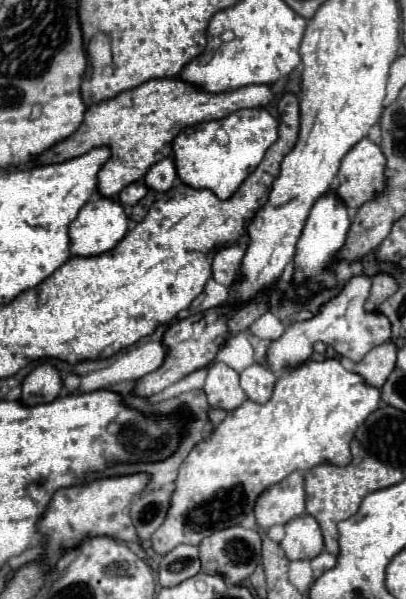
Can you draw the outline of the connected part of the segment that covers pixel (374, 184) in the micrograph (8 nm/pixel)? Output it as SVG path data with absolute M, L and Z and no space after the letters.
M368 138L360 140L342 158L338 172L336 196L348 208L360 208L364 202L372 200L376 192L384 186L384 154Z

